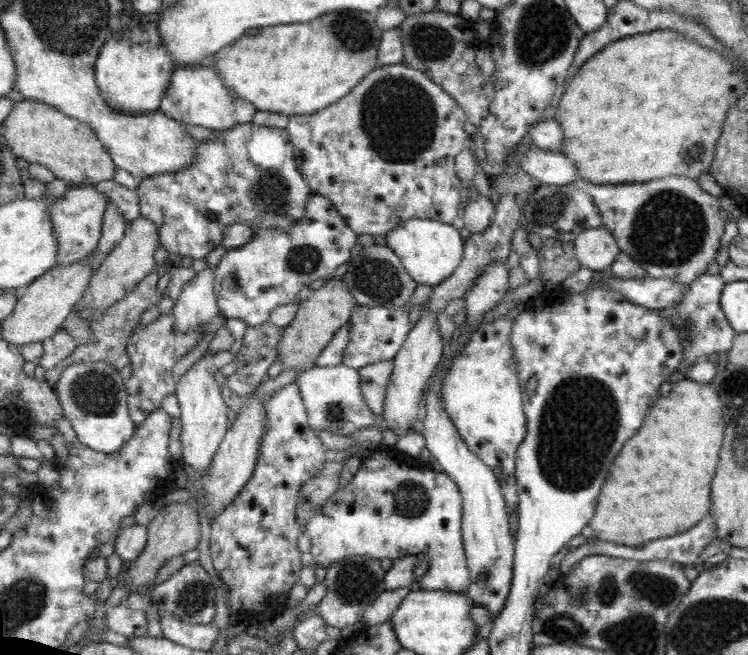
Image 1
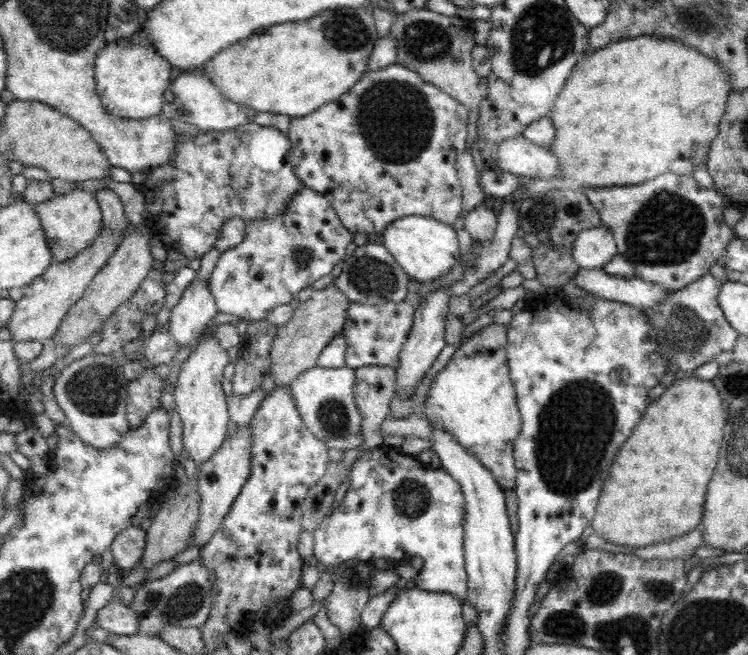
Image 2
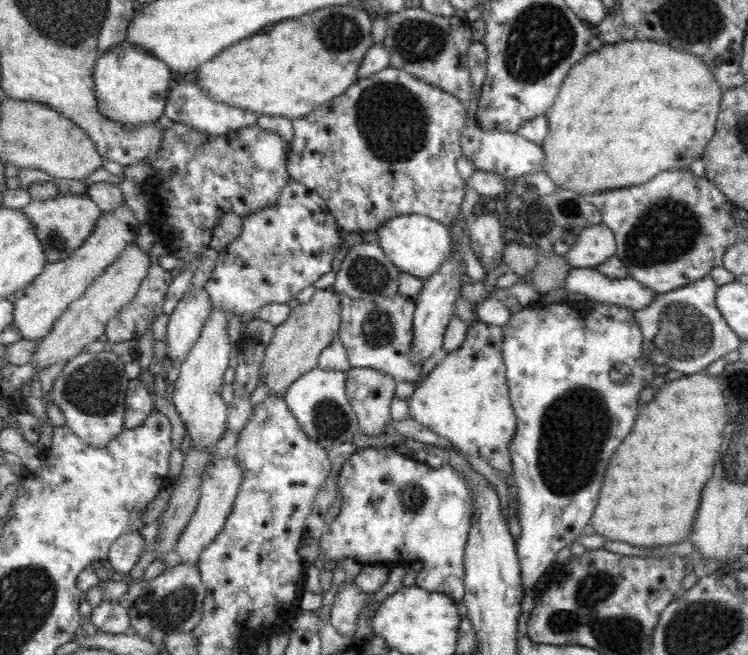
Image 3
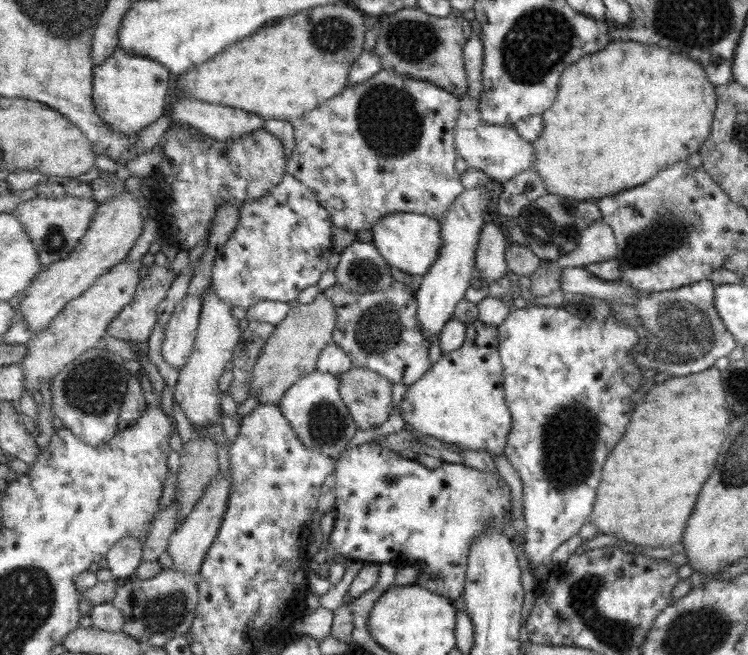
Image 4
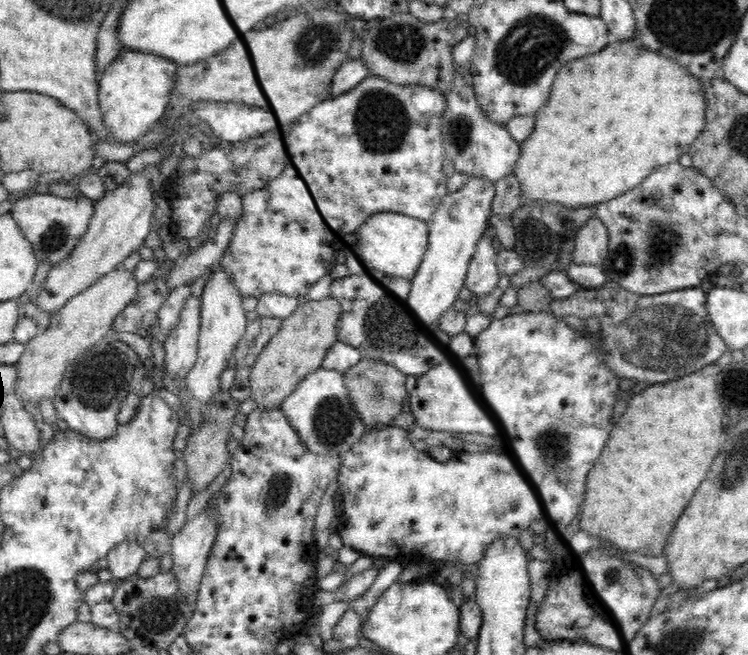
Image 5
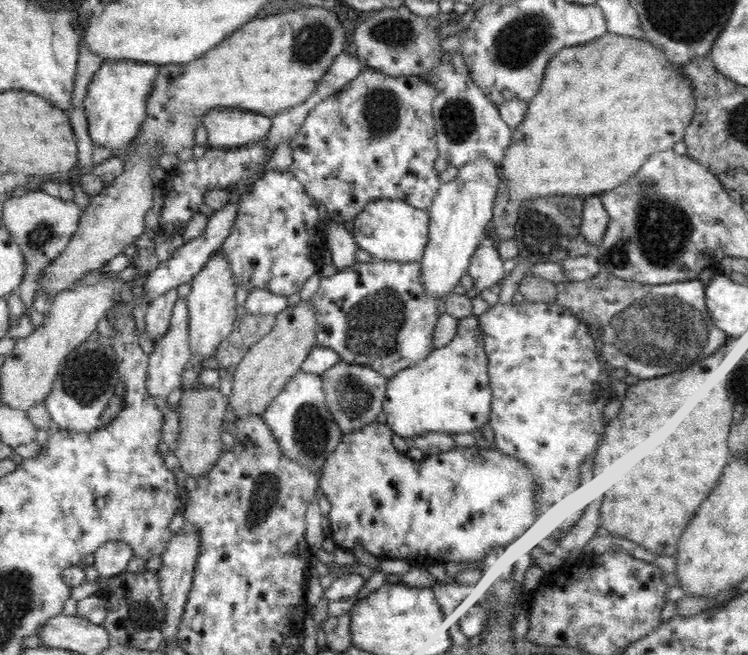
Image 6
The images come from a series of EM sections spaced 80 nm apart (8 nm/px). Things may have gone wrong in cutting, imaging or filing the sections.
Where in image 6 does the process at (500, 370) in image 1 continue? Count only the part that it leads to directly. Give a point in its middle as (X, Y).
(451, 391)

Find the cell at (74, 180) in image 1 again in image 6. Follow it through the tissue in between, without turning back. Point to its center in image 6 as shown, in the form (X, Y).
(16, 132)

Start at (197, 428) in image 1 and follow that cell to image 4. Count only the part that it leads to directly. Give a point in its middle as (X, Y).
(196, 391)

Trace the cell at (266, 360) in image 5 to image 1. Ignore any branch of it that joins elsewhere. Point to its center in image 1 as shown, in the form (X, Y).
(326, 311)

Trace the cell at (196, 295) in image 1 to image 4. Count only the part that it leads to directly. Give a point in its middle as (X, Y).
(180, 335)

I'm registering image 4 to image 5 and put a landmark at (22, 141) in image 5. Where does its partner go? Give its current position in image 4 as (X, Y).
(16, 144)

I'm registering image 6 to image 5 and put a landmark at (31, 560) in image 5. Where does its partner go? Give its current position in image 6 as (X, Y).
(22, 556)

